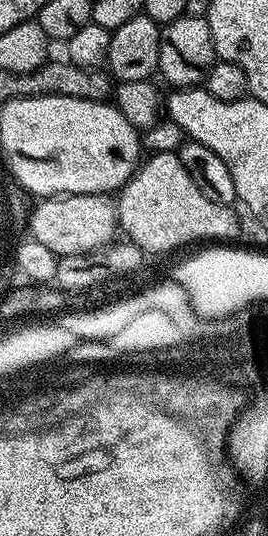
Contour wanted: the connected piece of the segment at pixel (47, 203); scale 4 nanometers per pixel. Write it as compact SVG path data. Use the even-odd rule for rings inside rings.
M110 194L105 195L61 195L58 197L47 197L42 200L39 208L37 206L30 212L29 231L30 238L34 242L45 245L56 257L65 255L89 255L98 253L104 248L109 248L116 242L115 237L120 230L119 216L116 204Z

